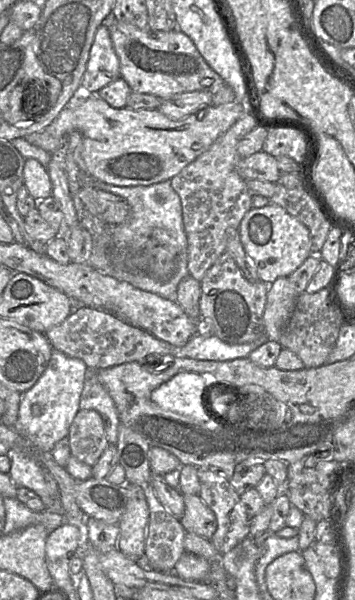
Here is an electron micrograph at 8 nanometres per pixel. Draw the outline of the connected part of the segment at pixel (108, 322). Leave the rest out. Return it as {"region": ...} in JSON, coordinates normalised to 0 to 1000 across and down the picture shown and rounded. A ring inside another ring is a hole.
{"region":[[[206,502],[206,520],[166,542],[127,557],[149,583],[239,603],[248,613],[287,617],[355,603],[439,608],[459,593],[487,593],[487,575],[377,545],[296,517],[242,512]]]}

